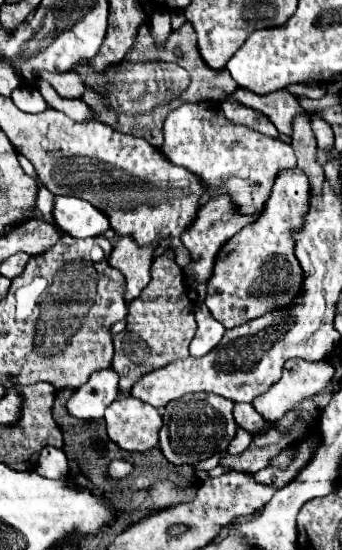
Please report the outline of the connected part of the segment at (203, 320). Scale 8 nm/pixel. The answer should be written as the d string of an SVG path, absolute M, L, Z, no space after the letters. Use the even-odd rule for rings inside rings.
M203 305L195 307L195 321L197 333L190 343L189 352L193 357L202 357L219 343L225 333L225 327Z

